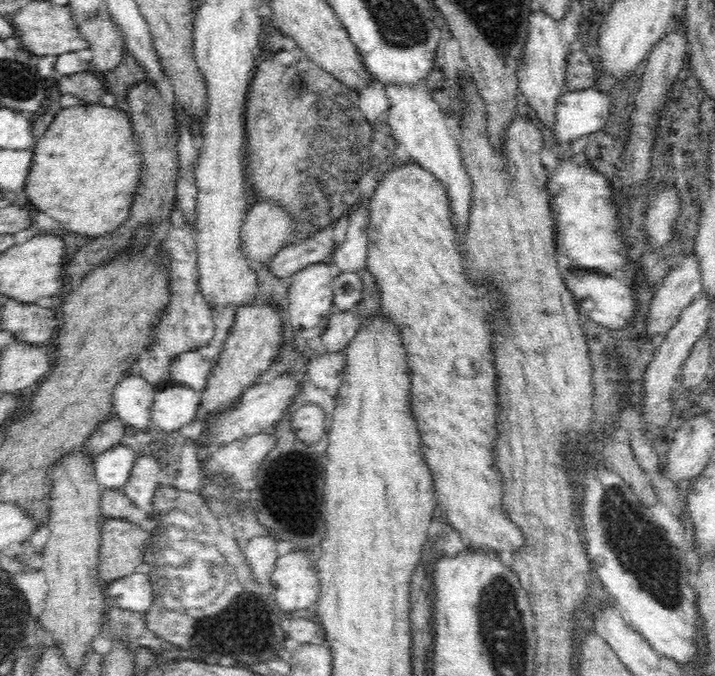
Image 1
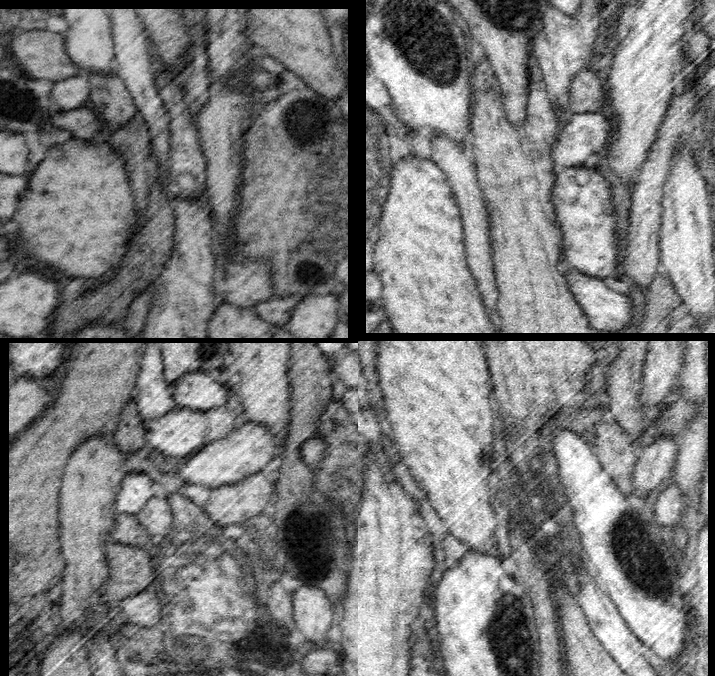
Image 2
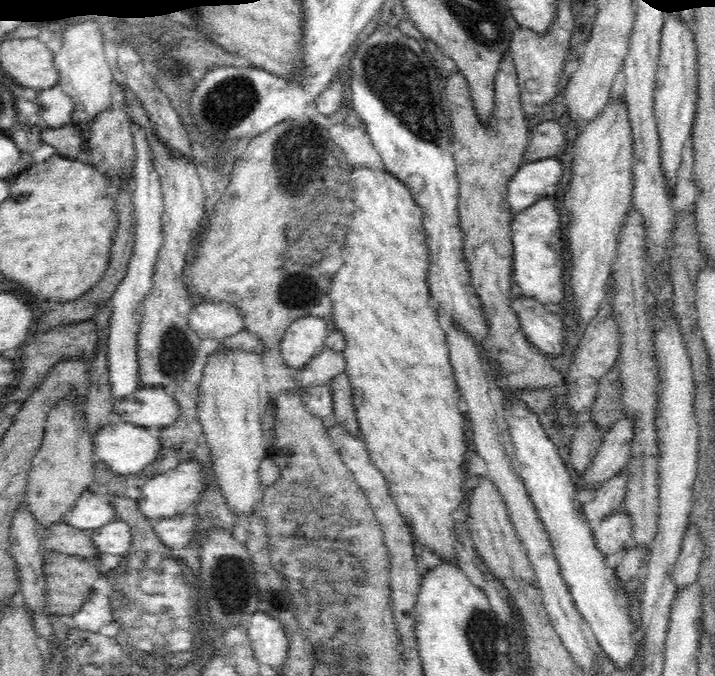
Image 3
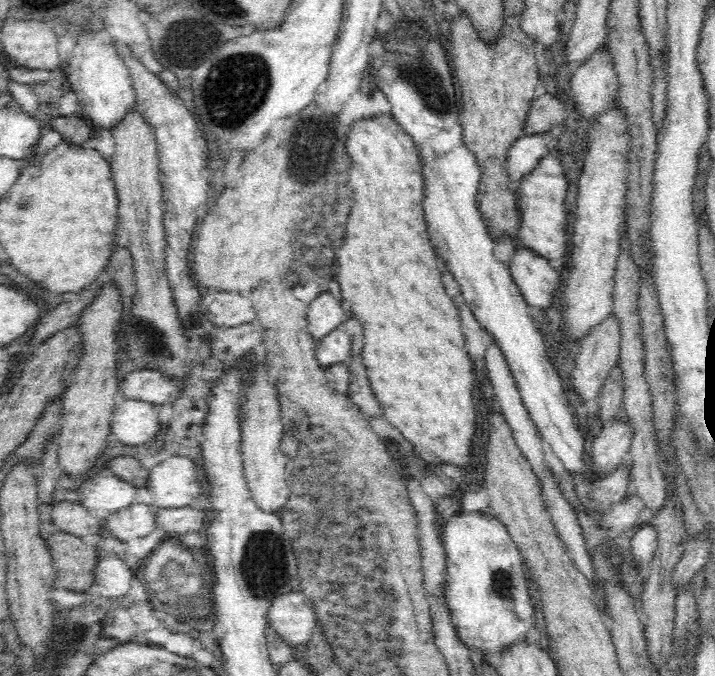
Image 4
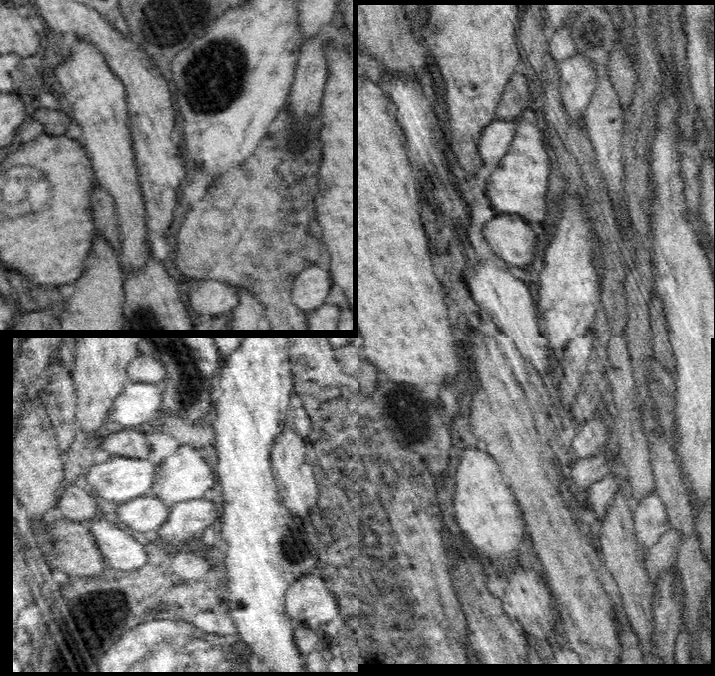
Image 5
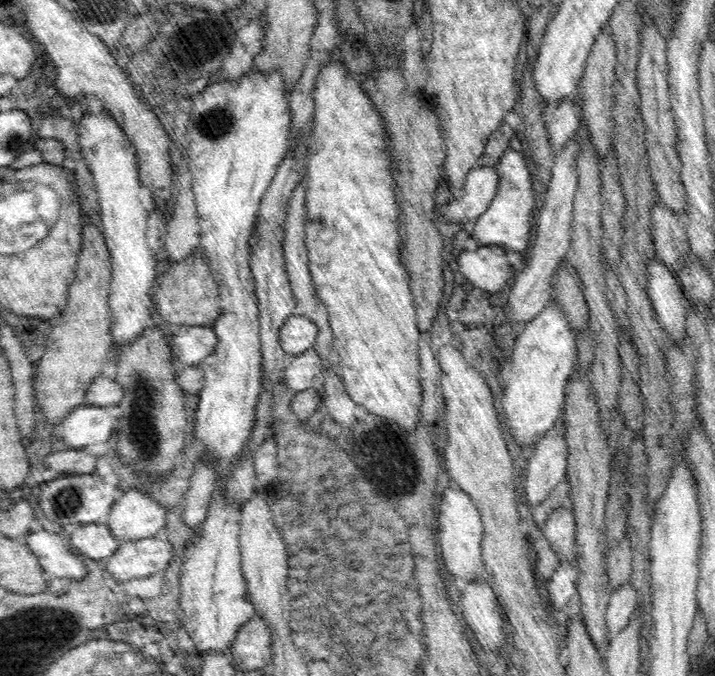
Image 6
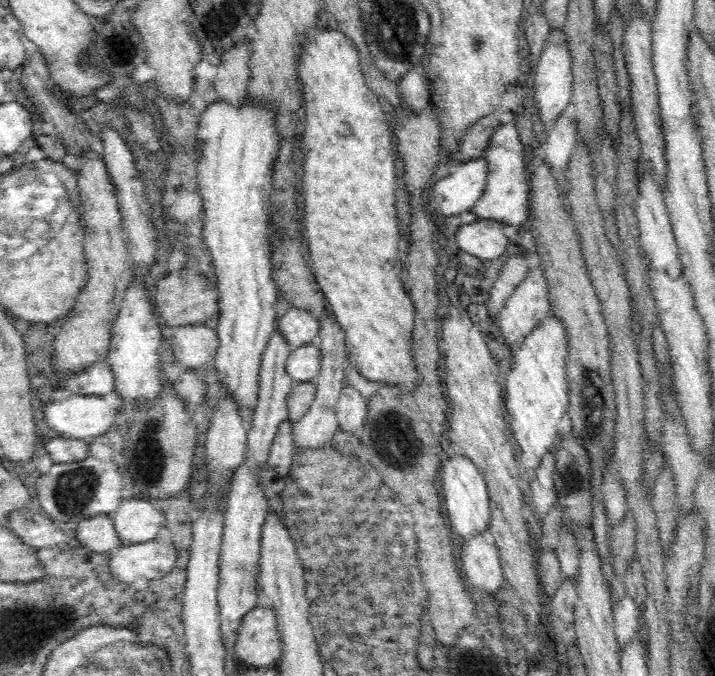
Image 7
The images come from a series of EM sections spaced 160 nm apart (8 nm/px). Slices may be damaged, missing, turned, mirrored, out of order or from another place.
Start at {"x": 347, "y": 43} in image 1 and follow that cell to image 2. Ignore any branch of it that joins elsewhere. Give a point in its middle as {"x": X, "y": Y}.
{"x": 283, "y": 20}

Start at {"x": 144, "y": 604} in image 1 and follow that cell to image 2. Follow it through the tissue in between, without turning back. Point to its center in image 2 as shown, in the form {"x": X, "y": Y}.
{"x": 144, "y": 610}

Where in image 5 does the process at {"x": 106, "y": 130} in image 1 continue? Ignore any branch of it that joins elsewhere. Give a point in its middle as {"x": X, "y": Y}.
{"x": 35, "y": 211}

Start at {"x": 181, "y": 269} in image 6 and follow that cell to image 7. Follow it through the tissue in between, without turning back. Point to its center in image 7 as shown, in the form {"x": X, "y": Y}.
{"x": 184, "y": 299}

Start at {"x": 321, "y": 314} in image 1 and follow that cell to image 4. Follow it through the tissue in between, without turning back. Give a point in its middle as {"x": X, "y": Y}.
{"x": 326, "y": 315}

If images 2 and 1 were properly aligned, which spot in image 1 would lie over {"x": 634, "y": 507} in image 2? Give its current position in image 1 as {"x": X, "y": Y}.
{"x": 626, "y": 483}

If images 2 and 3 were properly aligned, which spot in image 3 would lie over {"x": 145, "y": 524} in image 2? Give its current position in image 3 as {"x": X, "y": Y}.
{"x": 109, "y": 540}

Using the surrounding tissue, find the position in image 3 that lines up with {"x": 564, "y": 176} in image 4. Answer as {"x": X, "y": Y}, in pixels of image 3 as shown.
{"x": 547, "y": 210}

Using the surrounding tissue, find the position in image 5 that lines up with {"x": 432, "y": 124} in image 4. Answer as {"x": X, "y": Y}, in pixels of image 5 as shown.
{"x": 422, "y": 103}

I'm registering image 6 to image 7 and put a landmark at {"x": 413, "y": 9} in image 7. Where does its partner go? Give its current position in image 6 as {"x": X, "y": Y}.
{"x": 408, "y": 23}

